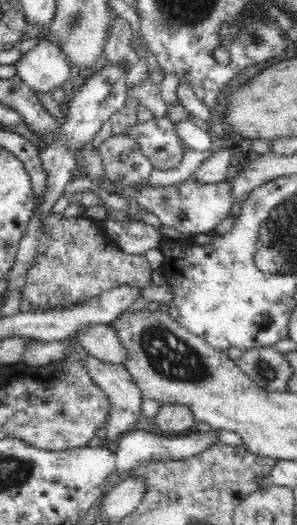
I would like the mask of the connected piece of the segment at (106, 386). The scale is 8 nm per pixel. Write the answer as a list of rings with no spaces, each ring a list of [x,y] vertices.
[[[89,355],[85,361],[92,381],[107,395],[110,409],[105,425],[106,435],[114,441],[120,435],[133,429],[142,413],[142,390],[123,365],[104,363]]]

